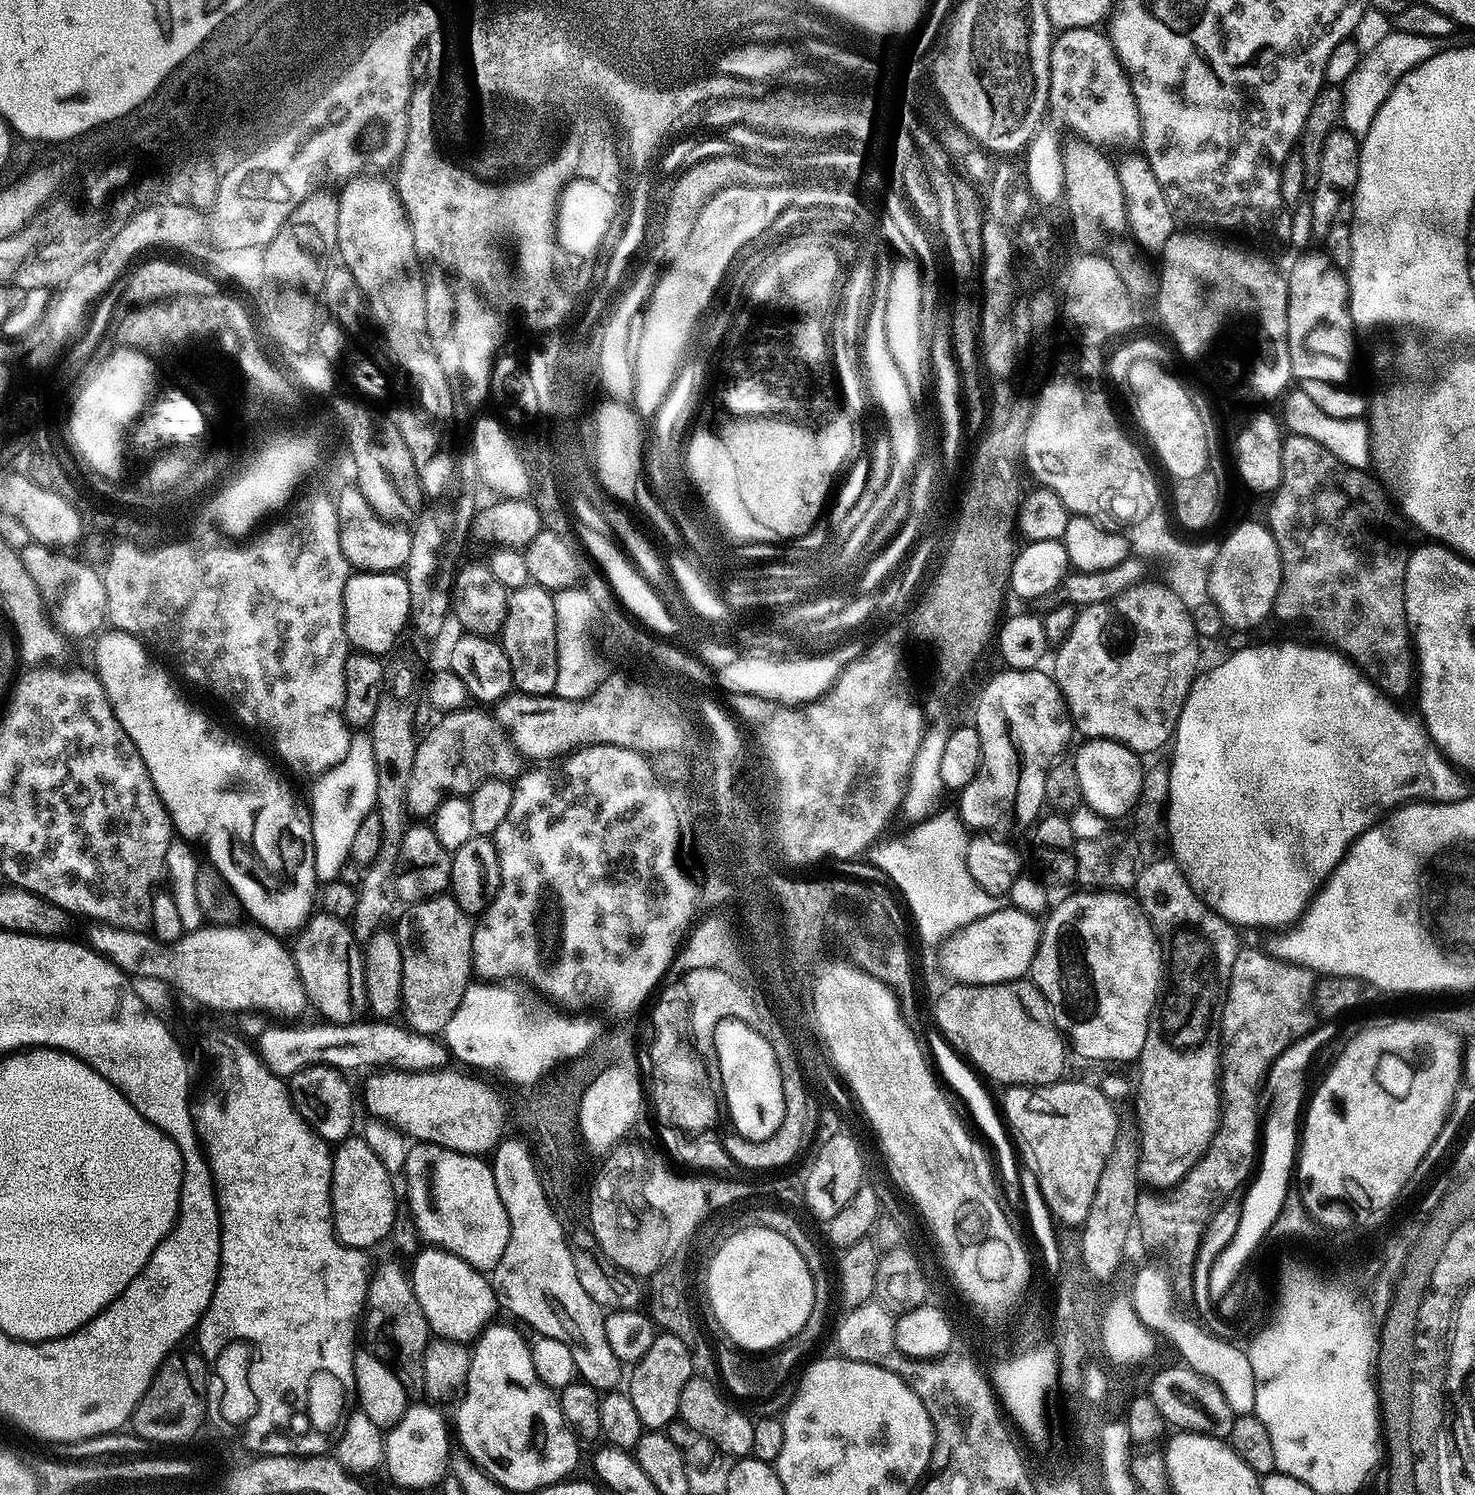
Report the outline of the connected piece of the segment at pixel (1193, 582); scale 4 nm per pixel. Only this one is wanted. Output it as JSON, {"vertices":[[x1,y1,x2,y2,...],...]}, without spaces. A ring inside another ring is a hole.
{"vertices":[[1157,506,1150,514,1146,514,1146,518,1142,518,1142,522,1131,525,1131,551,1136,556,1138,554,1142,559,1149,560,1164,575,1161,576,1163,583,1172,588,1174,594,1178,594,1178,598,1182,598,1182,602,1191,610,1209,601,1208,572,1212,568,1212,559,1216,556,1217,545,1215,543,1187,544,1186,541,1179,540,1172,533,1174,524,1168,512,1167,514,1163,512,1163,507]]}

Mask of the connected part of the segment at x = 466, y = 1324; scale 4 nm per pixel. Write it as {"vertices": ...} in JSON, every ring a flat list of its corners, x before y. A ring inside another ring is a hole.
{"vertices":[[431,1246,418,1251,410,1265,412,1265,410,1279,414,1297,417,1298,417,1302,422,1308,429,1333,433,1337,467,1345,469,1342,475,1341,484,1329,497,1319,496,1292,492,1289,491,1279,481,1269,472,1268,466,1262,462,1262,462,1258]]}

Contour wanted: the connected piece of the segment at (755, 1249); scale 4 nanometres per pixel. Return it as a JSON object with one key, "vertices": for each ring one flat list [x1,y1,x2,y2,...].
{"vertices":[[750,1226,725,1236,715,1248,716,1253,706,1272,708,1302,711,1319,716,1320,717,1326,728,1335,725,1337,748,1354,767,1353,794,1338,806,1324,806,1318,810,1318,815,1298,814,1278,797,1247,775,1230,765,1226]]}

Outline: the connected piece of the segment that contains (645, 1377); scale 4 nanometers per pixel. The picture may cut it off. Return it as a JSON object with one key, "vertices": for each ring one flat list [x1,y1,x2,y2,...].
{"vertices":[[660,1334,646,1350,646,1354,631,1369,632,1377,628,1380,626,1391,638,1410,638,1418,645,1429,664,1430,668,1424,677,1419,680,1411,680,1399,686,1382,693,1379,691,1354,678,1338]]}

